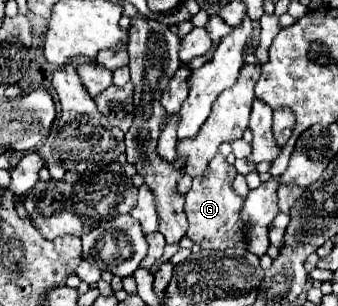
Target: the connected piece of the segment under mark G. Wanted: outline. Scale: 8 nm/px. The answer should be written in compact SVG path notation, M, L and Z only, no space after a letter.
M216 153L216 157L210 161L206 175L192 181L192 189L186 193L184 211L190 223L186 237L194 245L200 245L208 251L224 251L228 247L248 249L248 245L240 241L240 229L244 229L244 221L240 221L240 209L244 207L244 199L232 191L234 177L236 169L226 163L226 157L222 153Z

